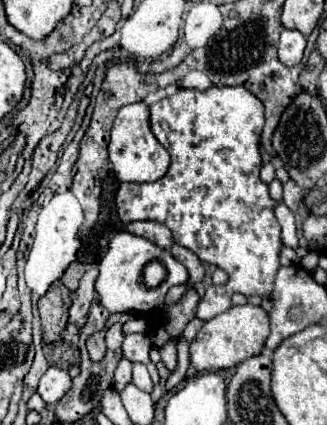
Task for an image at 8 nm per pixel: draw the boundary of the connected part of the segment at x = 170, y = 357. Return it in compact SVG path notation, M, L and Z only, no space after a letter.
M168 342L166 346L160 348L160 354L162 354L162 362L166 364L168 370L174 370L178 360L176 360L176 344L174 342Z

